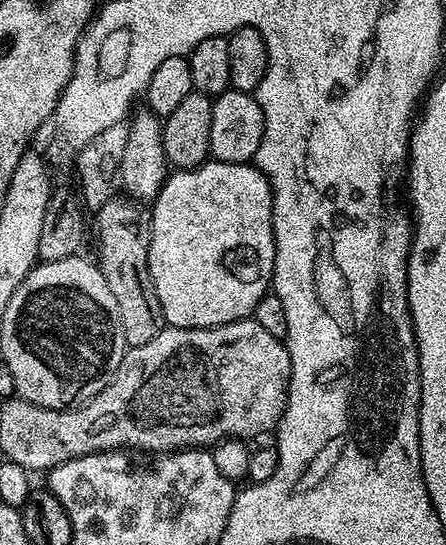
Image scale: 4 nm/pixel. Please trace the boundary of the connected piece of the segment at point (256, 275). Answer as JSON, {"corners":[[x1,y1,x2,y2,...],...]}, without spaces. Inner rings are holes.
{"corners":[[206,161,197,167,177,169,166,178,163,189,159,189,156,199,151,203,151,245,149,246,149,268,151,281,155,281,155,293,159,296,159,305,163,305,163,317,170,327,218,327,248,319,255,305,270,290,275,265,275,237,273,236,273,190,269,178,252,162,218,163]]}

